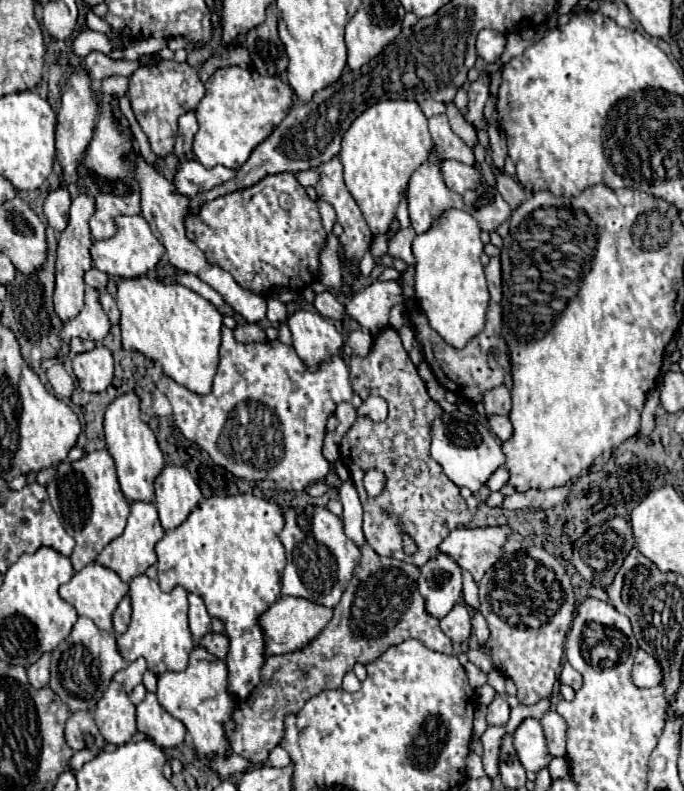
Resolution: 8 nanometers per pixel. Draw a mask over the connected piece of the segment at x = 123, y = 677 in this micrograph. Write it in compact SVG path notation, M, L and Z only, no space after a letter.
M137 659L137 661L129 663L129 667L125 667L125 669L117 671L113 679L115 679L115 681L117 681L117 683L127 691L127 693L131 693L131 691L133 691L133 687L141 683L141 677L143 677L145 669L147 669L145 659Z

